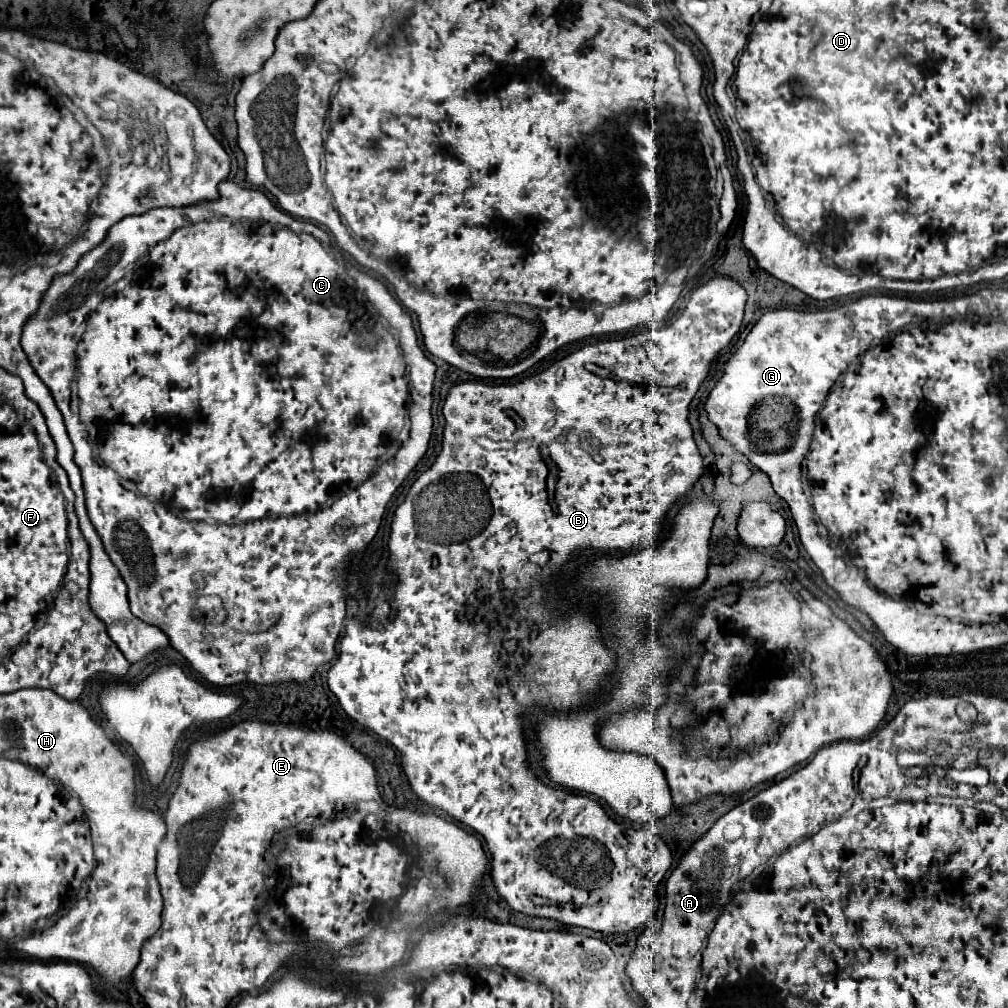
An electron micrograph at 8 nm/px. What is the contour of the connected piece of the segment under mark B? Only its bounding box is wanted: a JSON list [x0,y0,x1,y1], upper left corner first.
[327,277,747,933]

